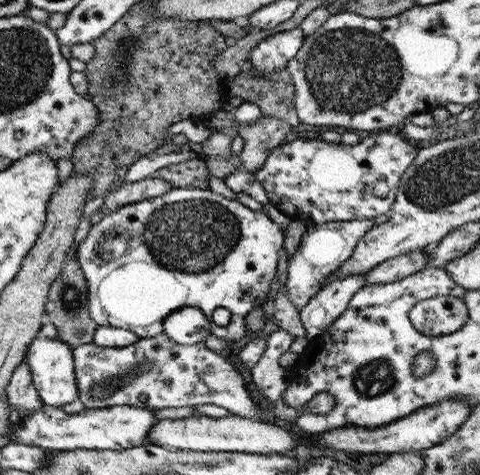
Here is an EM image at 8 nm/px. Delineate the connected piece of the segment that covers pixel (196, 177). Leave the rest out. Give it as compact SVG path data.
M206 157L200 159L188 159L160 168L150 176L154 179L162 179L170 183L173 188L207 189Z

